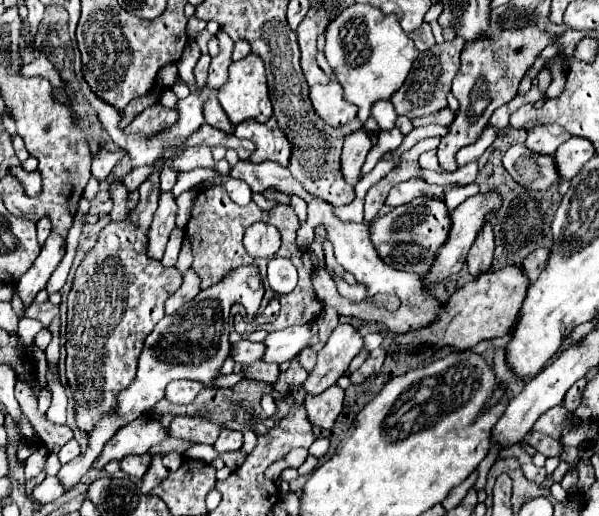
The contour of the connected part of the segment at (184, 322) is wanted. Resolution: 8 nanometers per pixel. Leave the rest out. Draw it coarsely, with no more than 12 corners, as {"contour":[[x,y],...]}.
{"contour":[[253,264],[225,274],[145,338],[135,380],[59,470],[73,488],[171,380],[205,386],[229,352],[229,310],[255,316]]}

